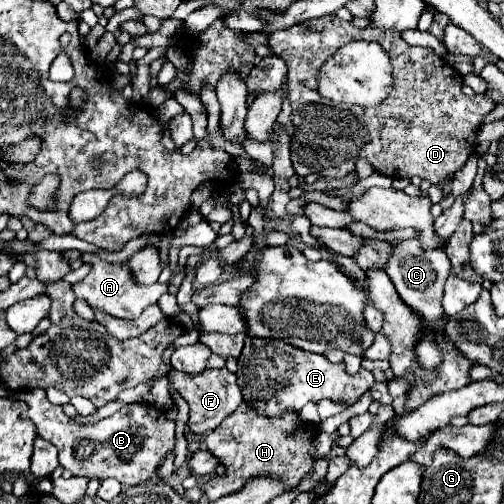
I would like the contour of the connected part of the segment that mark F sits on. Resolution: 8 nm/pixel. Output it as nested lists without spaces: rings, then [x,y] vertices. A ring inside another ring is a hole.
[[[206,369],[198,375],[188,375],[180,371],[170,371],[170,387],[174,387],[190,405],[190,419],[188,427],[196,435],[208,435],[212,433],[228,415],[232,415],[242,405],[242,393],[236,383],[236,375],[232,371],[224,369]]]

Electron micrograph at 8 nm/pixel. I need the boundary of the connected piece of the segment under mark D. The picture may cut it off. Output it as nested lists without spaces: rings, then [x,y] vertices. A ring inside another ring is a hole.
[[[336,15],[318,17],[312,21],[298,23],[284,31],[274,31],[268,35],[270,45],[274,51],[286,59],[288,63],[288,89],[290,89],[290,101],[292,101],[292,123],[294,123],[294,137],[292,137],[292,165],[296,169],[296,175],[304,177],[310,173],[332,177],[332,179],[344,179],[356,169],[358,159],[370,161],[370,165],[388,177],[422,177],[430,179],[430,183],[442,183],[450,173],[456,173],[470,155],[476,153],[476,137],[478,129],[484,123],[484,117],[496,107],[496,103],[488,95],[474,95],[468,97],[462,93],[462,75],[450,67],[444,57],[440,57],[430,47],[412,47],[408,45],[400,33],[386,31],[386,29],[374,29],[370,35],[368,29],[356,29],[346,21],[346,33],[344,33],[344,21],[340,21]],[[348,41],[376,41],[380,47],[386,49],[390,61],[392,61],[392,75],[394,85],[390,97],[380,103],[378,107],[354,107],[354,105],[336,105],[328,101],[326,97],[318,95],[318,77],[324,61],[336,53],[344,43]]]

